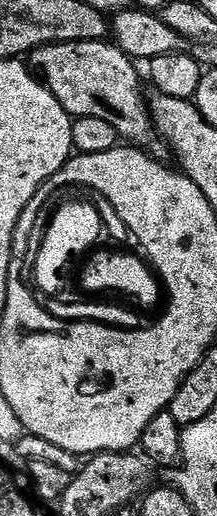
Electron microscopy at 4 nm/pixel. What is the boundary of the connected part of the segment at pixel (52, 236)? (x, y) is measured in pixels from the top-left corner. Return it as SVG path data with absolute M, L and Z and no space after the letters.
M70 202L62 205L54 214L42 240L42 244L37 247L34 257L34 283L35 289L39 290L46 296L60 295L67 289L68 268L70 264L78 257L85 257L92 249L90 249L100 238L103 237L104 227L101 216L97 207L93 203L86 202Z

